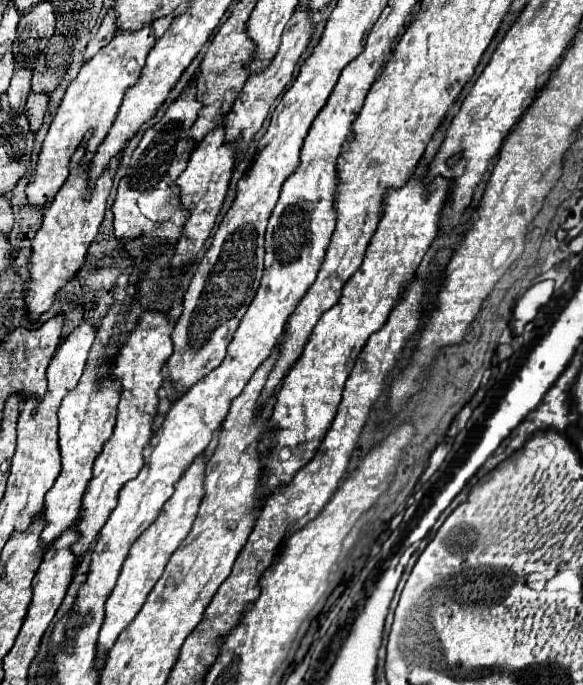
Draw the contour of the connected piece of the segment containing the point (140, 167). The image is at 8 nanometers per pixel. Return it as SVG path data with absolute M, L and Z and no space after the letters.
M189 84L169 106L165 118L145 132L143 140L133 152L127 174L121 178L117 188L117 198L113 204L113 226L117 240L153 238L153 244L175 244L179 240L187 212L183 212L179 204L179 188L173 182L185 170L191 156L193 142L189 138L189 130L199 108L201 104L195 100L195 86Z

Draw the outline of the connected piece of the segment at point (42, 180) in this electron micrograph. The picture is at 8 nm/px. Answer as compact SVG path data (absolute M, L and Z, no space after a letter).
M151 26L141 28L139 32L121 32L117 34L101 52L97 52L77 74L77 78L69 84L61 106L49 126L49 132L43 140L41 154L37 158L35 174L31 176L25 194L33 208L43 208L49 202L53 202L55 192L63 186L63 182L69 176L69 160L73 152L79 148L79 144L85 140L85 134L91 132L91 138L87 140L87 152L81 160L81 164L89 164L93 154L97 152L99 144L107 136L117 110L121 106L121 100L129 86L133 86L139 80L141 68L145 66L145 58L149 50L155 44L155 36Z

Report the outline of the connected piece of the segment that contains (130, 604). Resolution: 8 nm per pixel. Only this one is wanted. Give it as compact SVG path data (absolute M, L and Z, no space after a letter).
M203 454L195 458L195 462L187 468L187 472L179 478L179 482L175 484L175 494L165 502L159 518L133 542L129 556L125 558L125 564L121 568L121 574L117 578L115 590L111 592L111 596L107 598L105 604L105 622L99 634L99 656L97 656L97 664L101 666L105 662L105 652L111 650L111 646L115 644L117 636L121 634L123 628L127 628L131 624L131 620L137 616L137 612L141 610L147 594L151 592L151 588L155 586L155 582L161 578L169 556L179 548L179 544L185 540L185 536L189 534L193 520L197 516L197 508L201 504L203 498L203 478L205 478L205 460Z

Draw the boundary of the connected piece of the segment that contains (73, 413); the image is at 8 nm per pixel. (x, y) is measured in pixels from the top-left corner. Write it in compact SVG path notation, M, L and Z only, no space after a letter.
M87 364L77 388L63 398L63 404L59 408L59 450L63 470L55 486L45 496L45 528L41 532L41 542L45 550L77 522L81 512L81 498L91 480L93 462L99 456L103 444L113 434L119 402L119 382L109 374L99 380L97 372L99 366Z

